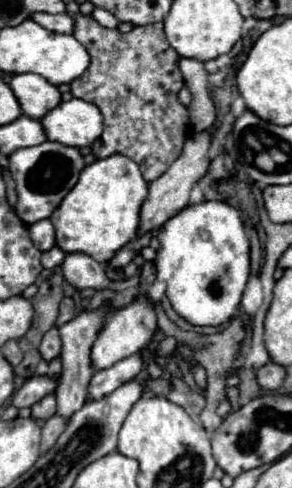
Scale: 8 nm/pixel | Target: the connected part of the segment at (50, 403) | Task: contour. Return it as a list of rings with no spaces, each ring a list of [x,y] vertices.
[[[46,395],[44,399],[40,399],[38,403],[34,403],[32,409],[32,417],[38,421],[46,421],[56,413],[56,397],[54,395]]]

